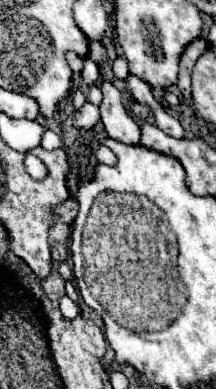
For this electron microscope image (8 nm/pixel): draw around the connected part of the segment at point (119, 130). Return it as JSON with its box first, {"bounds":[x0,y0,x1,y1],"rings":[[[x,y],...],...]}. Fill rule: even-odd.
{"bounds":[101,80,139,144],"rings":[[[109,80],[101,84],[101,90],[103,90],[101,122],[109,138],[119,140],[123,144],[139,144],[139,124],[135,124],[135,120],[125,110],[121,92]]]}

